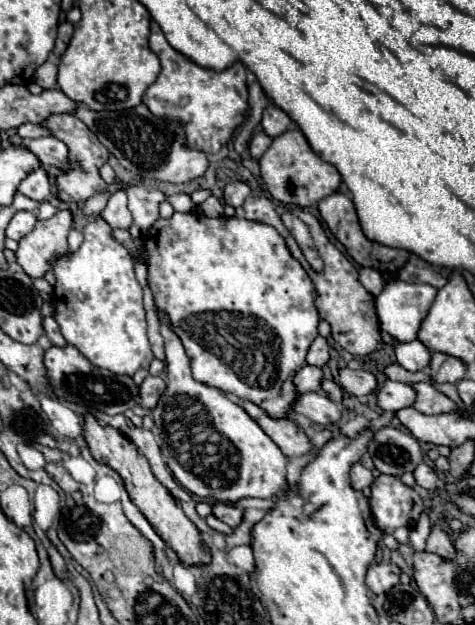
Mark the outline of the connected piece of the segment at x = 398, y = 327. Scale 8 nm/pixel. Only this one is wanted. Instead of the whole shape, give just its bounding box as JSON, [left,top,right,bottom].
[376,281,436,341]

